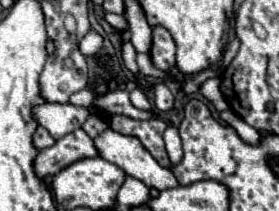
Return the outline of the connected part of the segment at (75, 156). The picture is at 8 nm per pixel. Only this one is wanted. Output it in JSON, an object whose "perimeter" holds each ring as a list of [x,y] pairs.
{"perimeter":[[[79,128],[79,130],[63,136],[61,140],[57,140],[51,148],[39,150],[39,154],[33,162],[33,168],[35,168],[37,178],[45,178],[45,176],[57,174],[65,166],[69,166],[81,158],[93,158],[93,156],[97,156],[93,140],[85,134],[85,130]]]}

